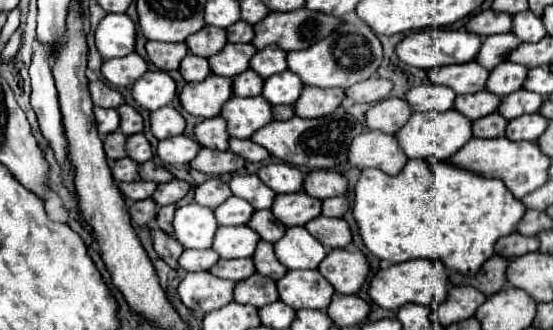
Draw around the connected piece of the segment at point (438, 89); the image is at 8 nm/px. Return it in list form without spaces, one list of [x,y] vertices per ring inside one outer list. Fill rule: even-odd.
[[[423,84],[415,86],[407,92],[407,104],[411,104],[413,112],[445,112],[453,108],[455,92],[445,86],[435,84]]]

